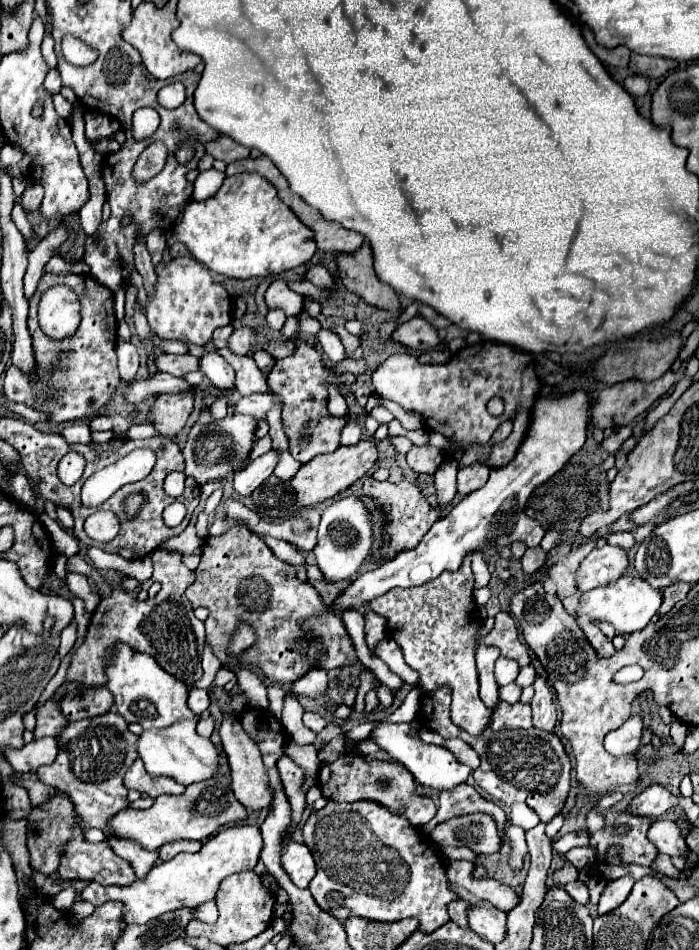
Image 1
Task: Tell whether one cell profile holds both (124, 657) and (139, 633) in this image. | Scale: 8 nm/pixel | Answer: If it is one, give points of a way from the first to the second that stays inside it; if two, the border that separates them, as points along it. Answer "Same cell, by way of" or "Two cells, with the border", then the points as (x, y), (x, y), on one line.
Two cells, with the border (108, 680), (105, 666), (111, 662), (111, 654), (115, 650), (115, 644), (119, 642), (128, 644), (134, 651), (148, 654), (155, 660)

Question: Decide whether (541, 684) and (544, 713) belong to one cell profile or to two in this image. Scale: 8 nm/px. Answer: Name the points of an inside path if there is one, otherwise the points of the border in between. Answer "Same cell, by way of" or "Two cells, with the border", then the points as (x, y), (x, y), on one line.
Same cell, by way of (547, 699)

